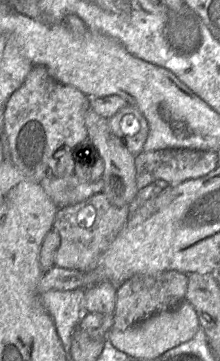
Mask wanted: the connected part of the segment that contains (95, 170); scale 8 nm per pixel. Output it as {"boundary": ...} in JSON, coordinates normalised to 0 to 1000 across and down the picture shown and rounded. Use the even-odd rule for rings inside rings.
{"boundary":[[[395,380],[332,413],[336,474],[364,504],[432,504],[473,476],[468,443],[436,443],[445,421]]]}

